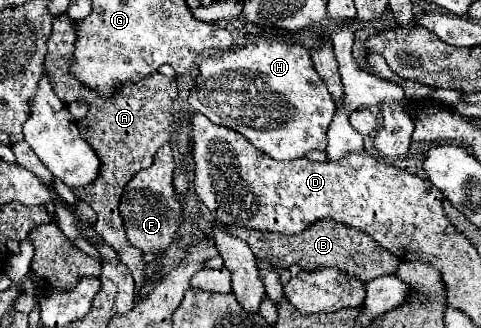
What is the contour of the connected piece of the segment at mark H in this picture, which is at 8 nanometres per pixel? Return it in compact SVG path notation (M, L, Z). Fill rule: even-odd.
M256 40L236 50L216 52L198 62L198 76L188 96L194 112L204 114L212 124L240 132L252 146L274 160L294 160L306 156L310 150L326 150L326 132L336 112L336 104L314 70L310 52L300 44L286 44L278 40Z

